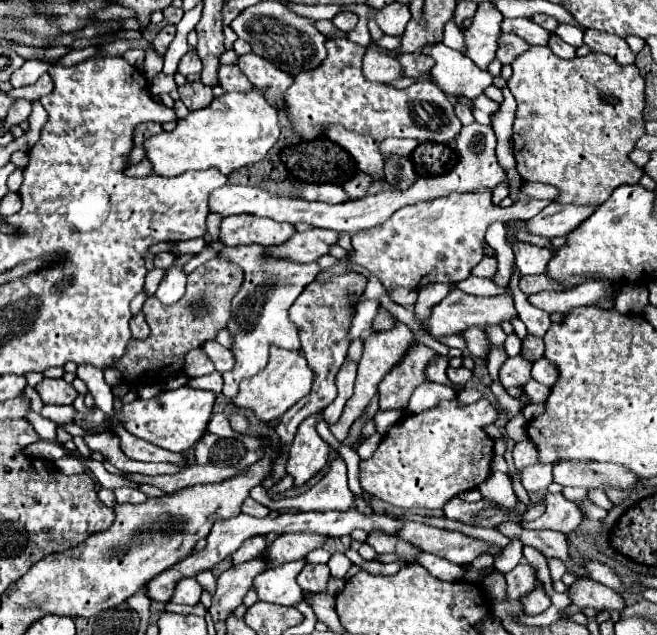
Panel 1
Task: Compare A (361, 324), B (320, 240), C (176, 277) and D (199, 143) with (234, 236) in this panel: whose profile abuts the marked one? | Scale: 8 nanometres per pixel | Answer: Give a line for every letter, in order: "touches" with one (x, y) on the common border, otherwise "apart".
A: apart
B: touches (284, 242)
C: apart
D: apart

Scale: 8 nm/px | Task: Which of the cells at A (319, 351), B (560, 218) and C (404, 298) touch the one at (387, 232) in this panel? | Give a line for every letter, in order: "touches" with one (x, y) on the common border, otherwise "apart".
A: touches (331, 276)
B: touches (539, 211)
C: touches (401, 286)

